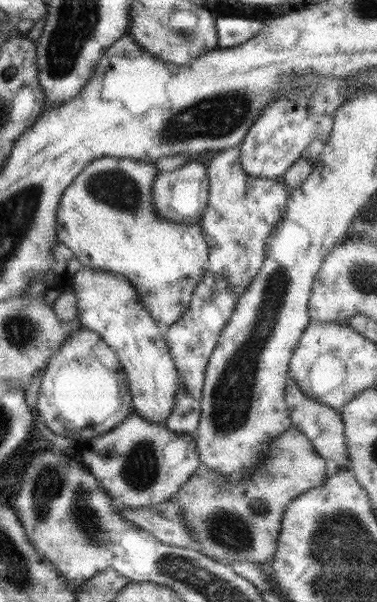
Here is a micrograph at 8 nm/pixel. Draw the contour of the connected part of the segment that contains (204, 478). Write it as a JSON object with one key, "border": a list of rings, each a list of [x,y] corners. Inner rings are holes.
{"border":[[[291,426],[266,443],[262,459],[240,482],[224,482],[220,474],[201,462],[172,500],[182,511],[184,525],[190,529],[192,539],[200,545],[199,551],[223,564],[230,561],[265,563],[276,554],[278,534],[287,505],[302,492],[322,486],[327,473],[326,463],[312,442]]]}

